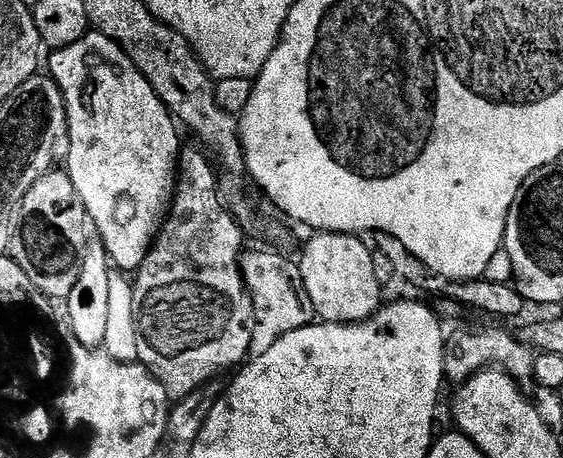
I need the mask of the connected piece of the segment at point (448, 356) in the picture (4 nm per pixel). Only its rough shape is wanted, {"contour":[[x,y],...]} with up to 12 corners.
{"contour":[[503,328],[455,332],[443,346],[452,385],[498,368],[529,398],[536,353]]}

